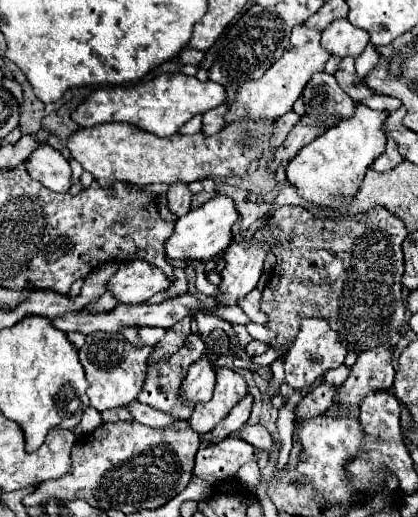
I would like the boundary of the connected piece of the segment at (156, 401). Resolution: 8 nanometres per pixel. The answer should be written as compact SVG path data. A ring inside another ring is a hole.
M189 335L189 337L187 337L187 343L185 343L175 355L171 355L169 361L161 361L161 363L149 365L143 391L139 393L139 401L145 403L145 405L149 405L149 407L153 407L153 409L171 413L171 415L175 415L175 417L179 417L179 419L189 419L191 413L193 413L193 407L179 401L179 387L181 387L181 381L183 381L187 369L203 355L203 351L205 351L205 343L201 341L201 337Z

